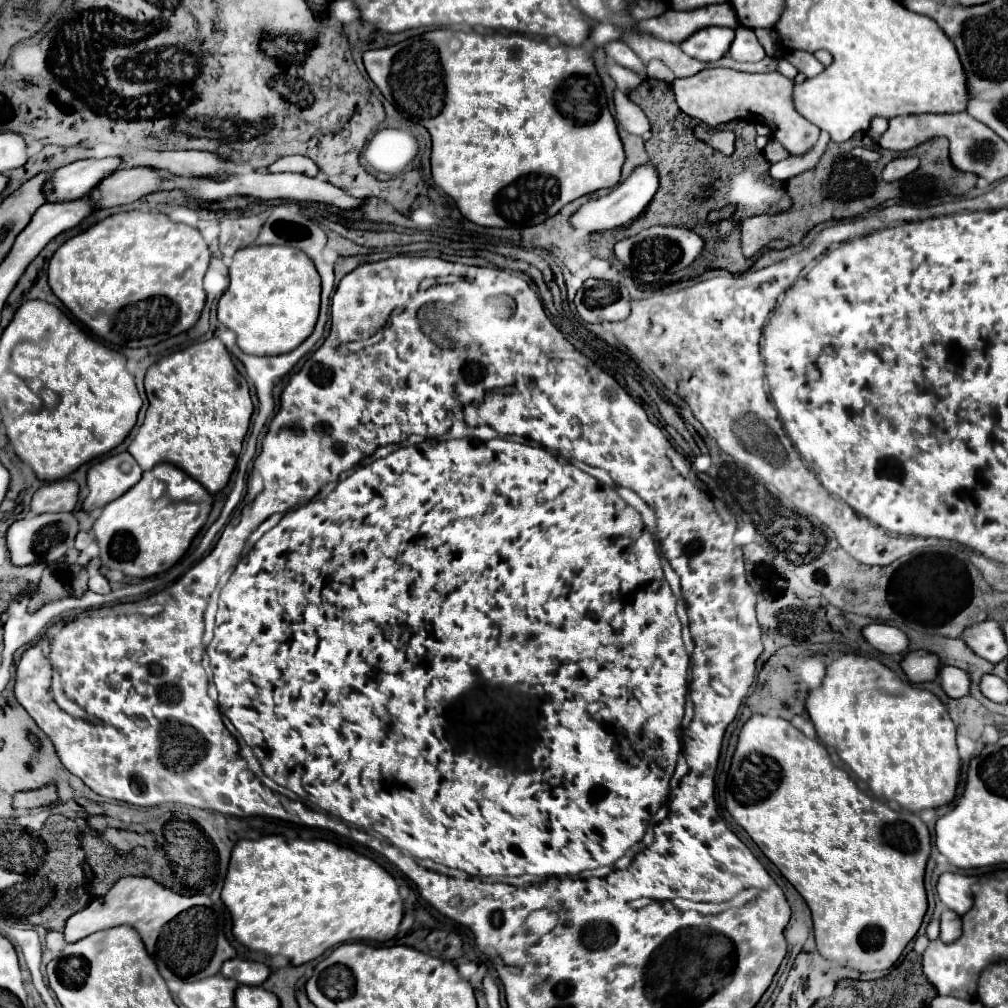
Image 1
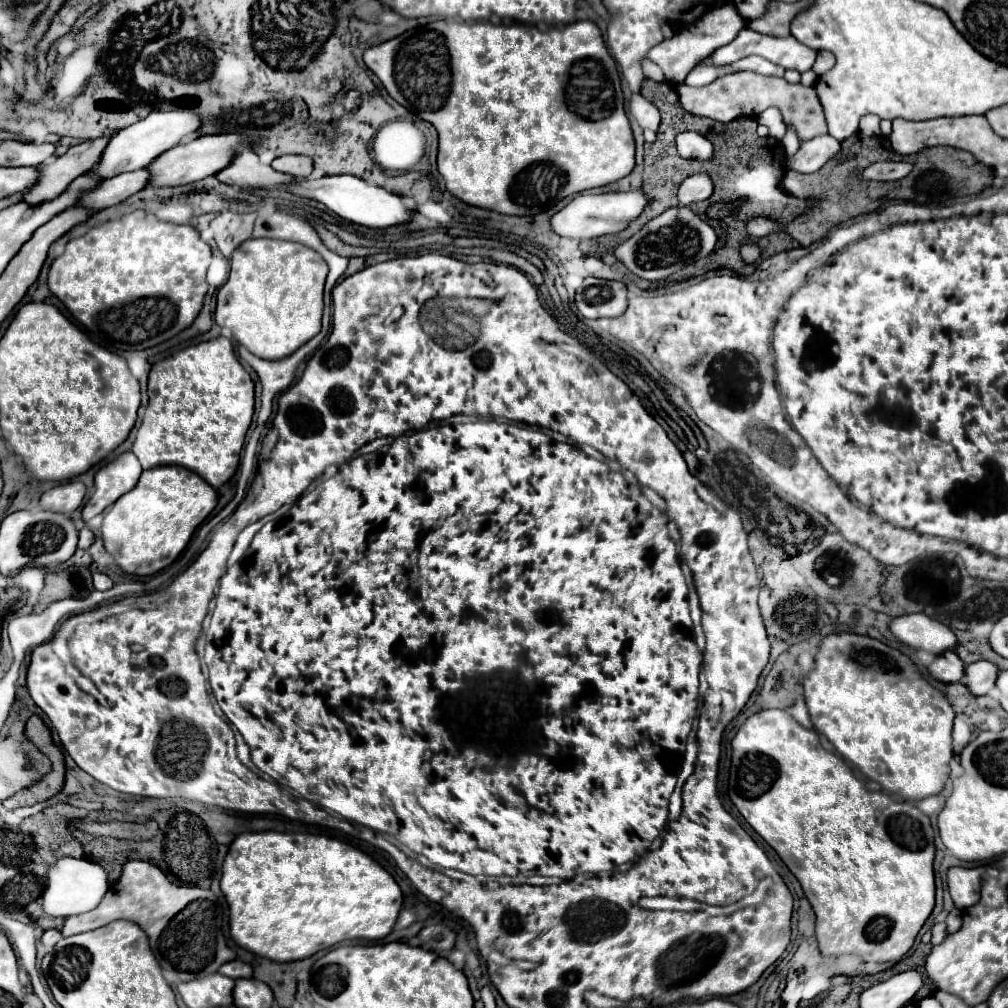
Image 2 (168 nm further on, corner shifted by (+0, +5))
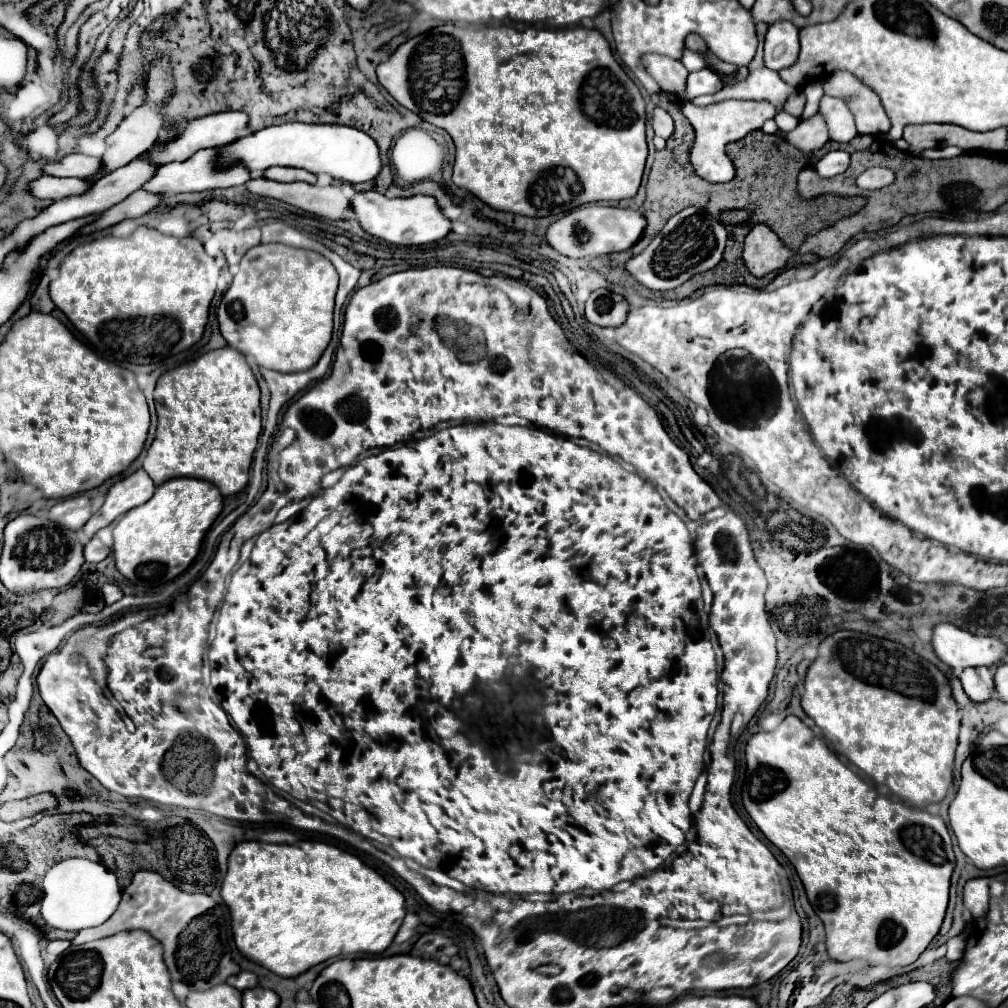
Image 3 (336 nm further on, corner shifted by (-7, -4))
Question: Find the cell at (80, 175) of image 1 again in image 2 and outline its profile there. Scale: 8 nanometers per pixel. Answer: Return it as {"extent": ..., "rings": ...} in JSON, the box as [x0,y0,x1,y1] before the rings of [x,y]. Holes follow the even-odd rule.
{"extent":[95,111,201,179],"rings":[[[153,111],[149,113],[149,117],[125,127],[117,137],[113,137],[113,141],[107,145],[99,167],[95,167],[99,171],[99,175],[103,179],[111,179],[113,175],[125,173],[125,171],[137,171],[143,169],[147,165],[151,165],[161,153],[165,153],[167,149],[195,137],[201,129],[201,117],[197,113],[189,113],[189,111]]]}

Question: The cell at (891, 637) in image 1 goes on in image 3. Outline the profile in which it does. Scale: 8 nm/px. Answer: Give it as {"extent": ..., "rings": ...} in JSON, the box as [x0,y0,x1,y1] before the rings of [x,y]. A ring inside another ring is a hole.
{"extent":[932,624,1006,672],"rings":[[[954,624],[932,628],[932,648],[944,664],[958,672],[968,666],[992,666],[1006,656],[1006,646],[998,638],[974,636]]]}

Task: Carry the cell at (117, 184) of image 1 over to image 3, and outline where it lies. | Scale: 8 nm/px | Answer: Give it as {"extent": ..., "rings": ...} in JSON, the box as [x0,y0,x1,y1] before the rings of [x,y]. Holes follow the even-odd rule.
{"extent":[216,124,380,184],"rings":[[[282,124],[268,126],[254,134],[248,134],[232,144],[218,148],[216,166],[230,168],[232,164],[244,164],[252,174],[262,174],[270,166],[292,166],[304,168],[312,174],[328,174],[334,180],[346,180],[352,184],[366,182],[376,178],[380,172],[380,156],[376,142],[350,126],[332,126],[332,124]]]}

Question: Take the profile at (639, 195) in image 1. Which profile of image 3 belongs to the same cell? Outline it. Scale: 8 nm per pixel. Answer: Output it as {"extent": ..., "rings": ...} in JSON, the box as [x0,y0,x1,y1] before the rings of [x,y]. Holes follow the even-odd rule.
{"extent":[546,204,646,260],"rings":[[[586,204],[576,208],[574,212],[566,214],[564,218],[556,220],[548,232],[546,240],[552,248],[556,248],[560,254],[570,258],[586,258],[592,260],[594,256],[622,252],[632,248],[632,244],[642,236],[646,228],[646,218],[640,210],[632,208],[618,208],[618,206],[596,206]]]}

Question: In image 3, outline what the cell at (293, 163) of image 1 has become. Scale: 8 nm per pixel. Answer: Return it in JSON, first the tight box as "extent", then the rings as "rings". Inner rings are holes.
{"extent":[264,166,316,184],"rings":[[[272,166],[268,170],[264,170],[264,178],[276,180],[276,182],[310,182],[316,184],[316,176],[308,170],[300,170],[300,168],[284,168],[284,166]]]}

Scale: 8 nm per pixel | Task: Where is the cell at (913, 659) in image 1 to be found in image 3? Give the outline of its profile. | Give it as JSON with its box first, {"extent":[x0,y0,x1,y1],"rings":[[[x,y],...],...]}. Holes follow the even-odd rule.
{"extent":[958,668,994,702],"rings":[[[966,668],[958,676],[962,682],[964,692],[970,696],[974,702],[984,702],[992,696],[994,684],[992,684],[992,670],[990,668]]]}

